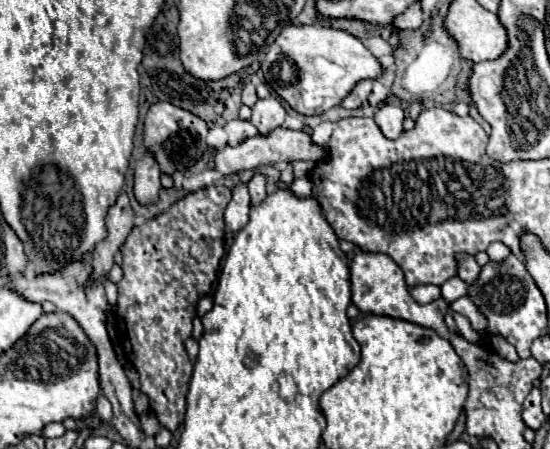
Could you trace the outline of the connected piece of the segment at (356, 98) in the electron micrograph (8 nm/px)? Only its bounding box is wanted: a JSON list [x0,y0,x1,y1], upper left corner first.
[342,80,372,108]

